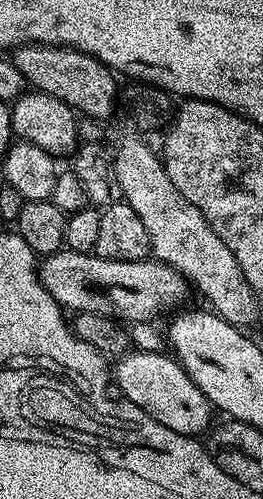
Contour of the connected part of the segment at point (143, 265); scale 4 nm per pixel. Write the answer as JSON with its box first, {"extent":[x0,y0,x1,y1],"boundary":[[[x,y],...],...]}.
{"extent":[38,250,190,325],"boundary":[[[61,250],[43,257],[38,271],[40,284],[46,286],[50,298],[69,313],[93,312],[129,325],[155,321],[163,312],[175,313],[190,293],[184,276],[155,258],[114,262],[95,254]]]}

